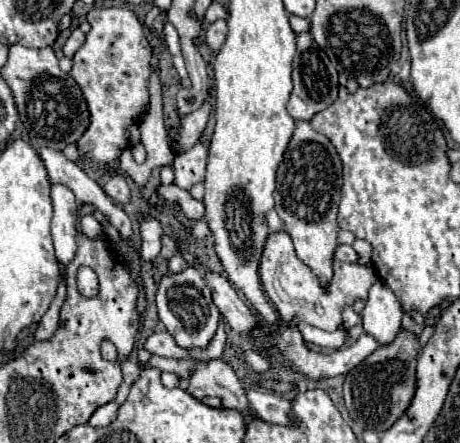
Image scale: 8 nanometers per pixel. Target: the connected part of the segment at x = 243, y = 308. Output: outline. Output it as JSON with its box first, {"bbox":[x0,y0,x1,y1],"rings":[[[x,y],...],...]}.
{"bbox":[205,272,257,336],"rings":[[[207,272],[205,282],[213,292],[213,304],[219,308],[219,312],[229,322],[229,326],[235,332],[247,336],[247,332],[257,324],[255,312],[249,310],[245,300],[239,298],[239,294],[231,288],[229,280],[223,274]]]}

